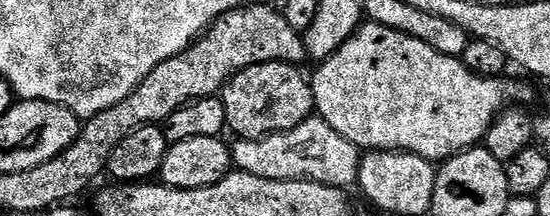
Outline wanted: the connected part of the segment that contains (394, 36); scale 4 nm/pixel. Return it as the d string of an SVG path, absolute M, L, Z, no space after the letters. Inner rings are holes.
M369 21L363 22L358 32L352 37L348 37L348 41L344 41L344 45L340 45L340 49L336 49L336 53L332 53L332 57L317 64L316 70L318 72L312 75L315 112L328 125L332 125L332 129L336 129L336 133L340 133L340 137L344 137L349 143L355 143L359 149L366 151L406 151L409 155L419 155L431 161L445 161L462 151L467 151L470 147L479 146L485 140L488 129L497 121L504 108L507 105L517 104L514 102L526 91L526 87L522 83L502 83L501 78L487 79L485 75L478 75L475 71L468 70L463 65L461 58L446 56L425 44L424 41L417 40L416 37L406 36L402 32L397 32L396 29L386 28L384 25Z

